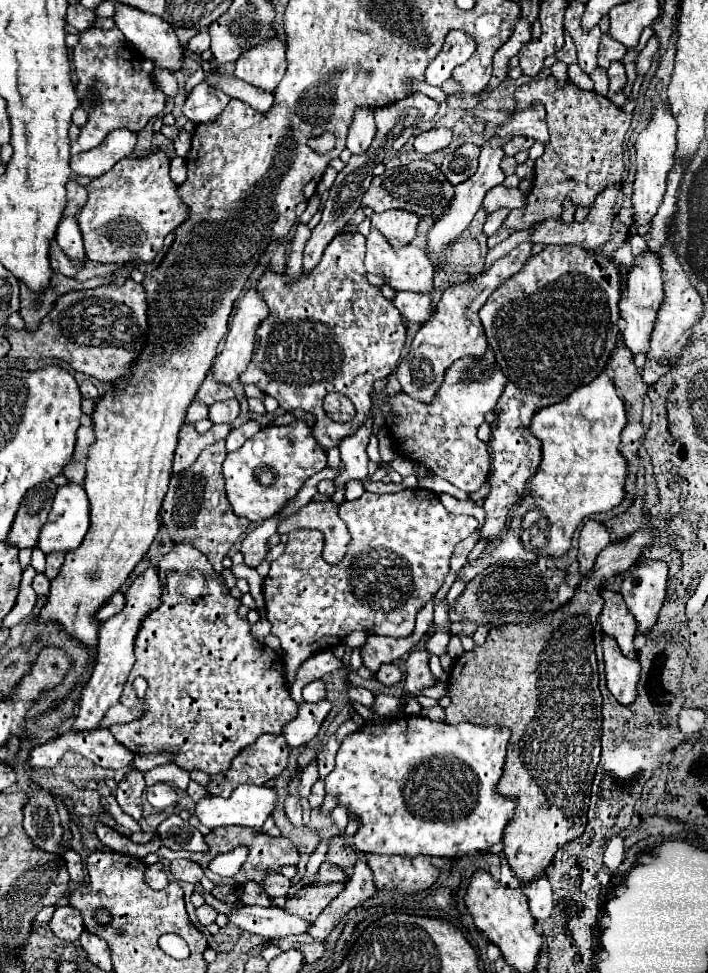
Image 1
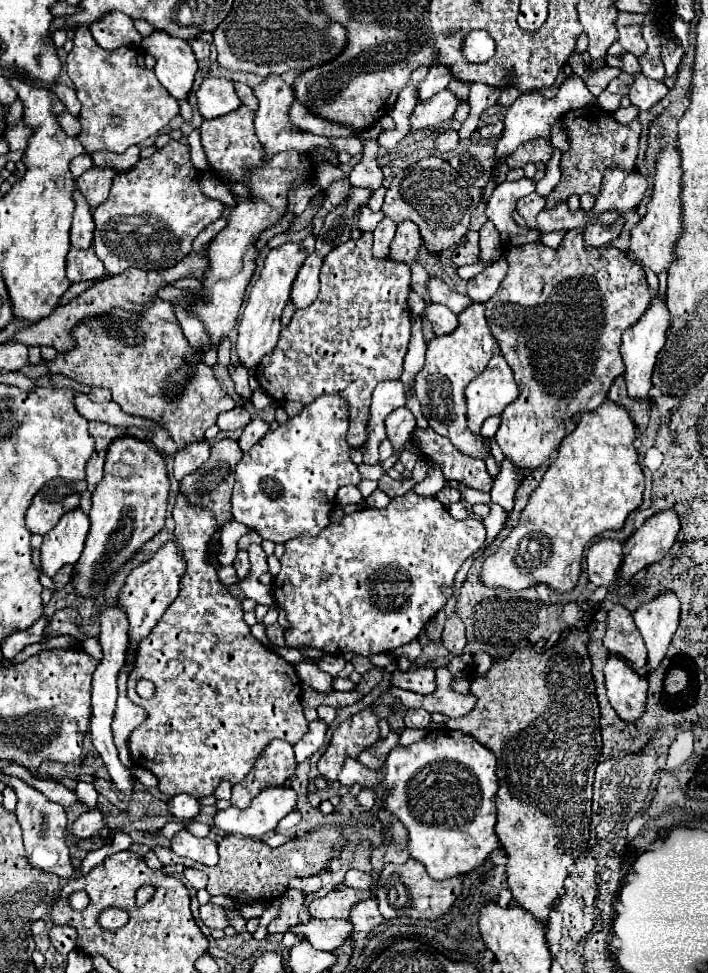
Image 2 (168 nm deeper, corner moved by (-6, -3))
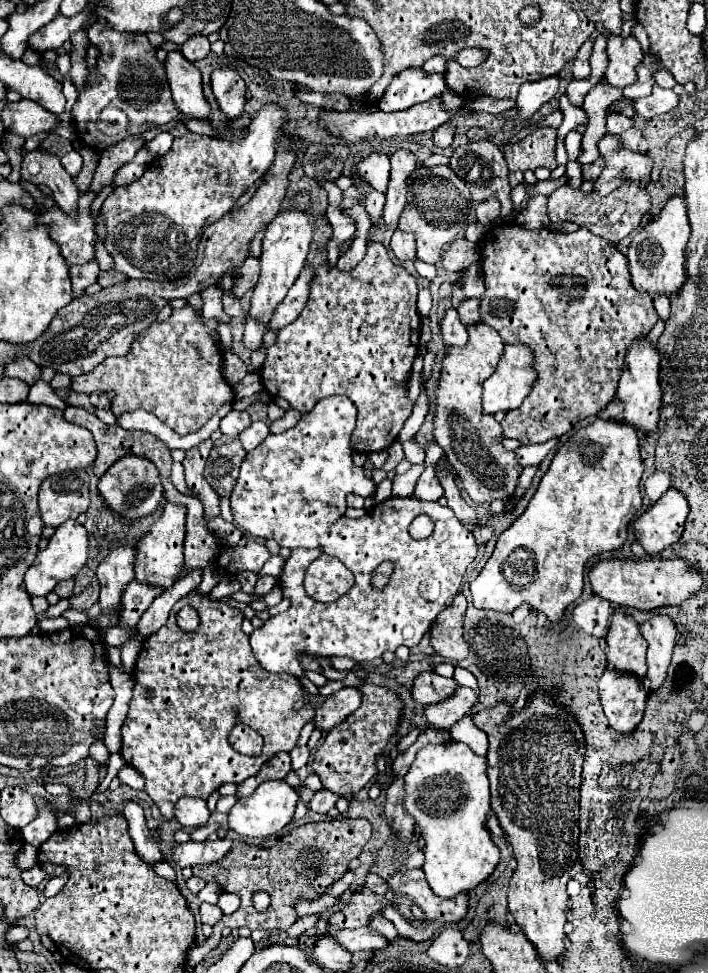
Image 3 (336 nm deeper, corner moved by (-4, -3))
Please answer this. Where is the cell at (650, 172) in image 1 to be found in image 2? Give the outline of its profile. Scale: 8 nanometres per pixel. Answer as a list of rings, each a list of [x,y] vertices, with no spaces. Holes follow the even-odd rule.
[[[665,148],[657,158],[657,174],[655,174],[655,188],[653,198],[649,202],[647,214],[641,222],[631,230],[631,244],[629,252],[633,258],[645,268],[653,270],[655,274],[665,272],[671,262],[675,262],[675,240],[679,240],[679,232],[683,232],[681,222],[681,158],[677,148]]]

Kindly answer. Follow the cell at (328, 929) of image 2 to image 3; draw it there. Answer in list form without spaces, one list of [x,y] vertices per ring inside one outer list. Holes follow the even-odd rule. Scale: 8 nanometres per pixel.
[[[329,926],[327,934],[337,940],[345,950],[355,952],[355,950],[367,950],[367,952],[375,952],[387,946],[387,938],[383,938],[379,932],[375,932],[369,926],[363,928],[355,928],[355,930],[337,930],[333,926]]]

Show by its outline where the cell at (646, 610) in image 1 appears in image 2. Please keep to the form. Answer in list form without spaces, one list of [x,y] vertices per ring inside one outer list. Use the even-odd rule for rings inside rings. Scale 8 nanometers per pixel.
[[[665,592],[653,602],[641,606],[633,616],[635,624],[647,644],[649,650],[649,666],[651,670],[659,668],[663,662],[671,638],[679,624],[679,598],[673,592]]]

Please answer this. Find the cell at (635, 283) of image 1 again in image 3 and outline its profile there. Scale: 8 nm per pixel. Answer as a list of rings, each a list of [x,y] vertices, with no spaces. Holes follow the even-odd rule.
[[[647,336],[633,340],[633,344],[629,344],[629,348],[625,352],[625,366],[623,366],[623,374],[621,374],[619,388],[617,388],[617,398],[623,400],[623,404],[625,404],[625,410],[617,420],[627,422],[635,428],[641,428],[647,434],[657,430],[657,420],[659,420],[659,410],[661,410],[659,360],[661,360],[661,354],[659,354],[657,346],[651,340],[647,340]]]

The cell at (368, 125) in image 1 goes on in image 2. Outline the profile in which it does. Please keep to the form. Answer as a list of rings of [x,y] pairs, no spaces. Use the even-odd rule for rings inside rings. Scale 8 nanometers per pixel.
[[[377,140],[363,142],[363,160],[349,174],[349,182],[353,184],[353,188],[369,188],[371,192],[375,192],[383,184],[383,172],[375,162],[377,148]]]

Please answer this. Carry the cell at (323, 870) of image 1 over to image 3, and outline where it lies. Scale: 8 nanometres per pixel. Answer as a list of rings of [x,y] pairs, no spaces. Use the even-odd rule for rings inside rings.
[[[367,874],[363,888],[371,890],[375,894],[385,894],[387,892],[387,882],[381,876],[377,876],[377,874]]]

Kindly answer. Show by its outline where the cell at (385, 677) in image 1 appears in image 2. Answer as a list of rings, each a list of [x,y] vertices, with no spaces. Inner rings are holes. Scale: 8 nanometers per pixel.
[[[417,668],[417,670],[409,670],[409,672],[395,670],[393,676],[391,676],[391,682],[397,688],[411,690],[411,692],[417,692],[417,694],[431,694],[437,688],[433,668]]]

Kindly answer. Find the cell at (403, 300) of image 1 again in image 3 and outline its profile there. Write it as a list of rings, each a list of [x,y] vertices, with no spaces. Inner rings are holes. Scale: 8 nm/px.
[[[455,308],[445,310],[443,320],[441,320],[441,334],[447,346],[463,346],[467,342],[467,330],[461,324]]]

